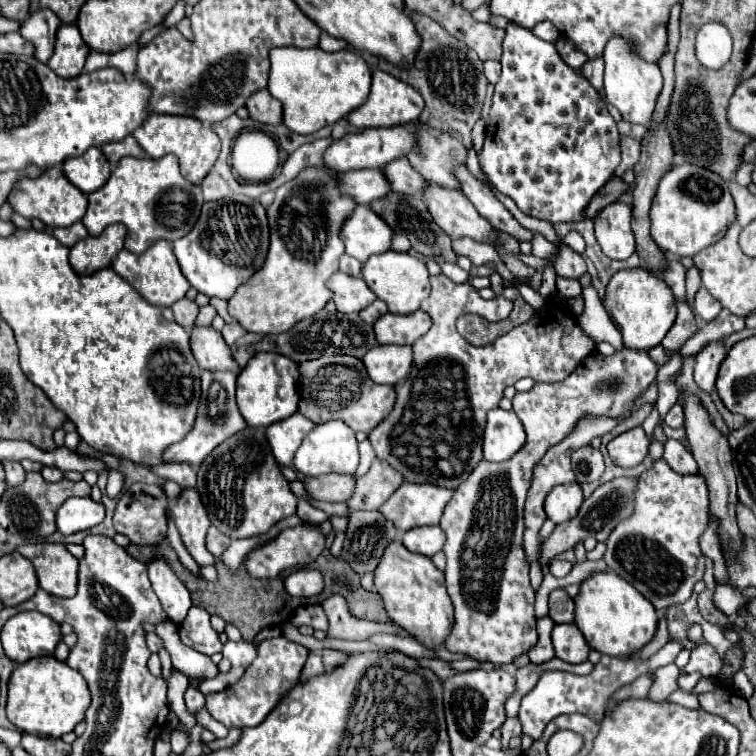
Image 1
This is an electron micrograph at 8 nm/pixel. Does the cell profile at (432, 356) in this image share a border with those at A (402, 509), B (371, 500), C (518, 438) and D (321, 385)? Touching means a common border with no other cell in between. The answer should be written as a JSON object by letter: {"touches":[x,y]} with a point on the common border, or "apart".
{"A":{"touches":[428,483]},"B":{"touches":[392,466]},"C":{"touches":[483,431]},"D":{"touches":[390,412]}}

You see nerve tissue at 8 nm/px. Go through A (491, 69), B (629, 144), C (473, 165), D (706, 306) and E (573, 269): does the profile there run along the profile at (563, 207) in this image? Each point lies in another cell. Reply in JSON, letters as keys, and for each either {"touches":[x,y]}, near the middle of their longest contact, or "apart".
{"A":{"touches":[500,72]},"B":{"touches":[620,156]},"C":{"touches":[480,164]},"D":"apart","E":"apart"}

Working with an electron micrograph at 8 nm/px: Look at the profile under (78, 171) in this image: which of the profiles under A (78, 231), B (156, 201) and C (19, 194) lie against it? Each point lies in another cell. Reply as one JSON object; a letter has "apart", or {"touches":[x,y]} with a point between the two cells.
{"A":"apart","B":{"touches":[104,184]},"C":{"touches":[72,183]}}

